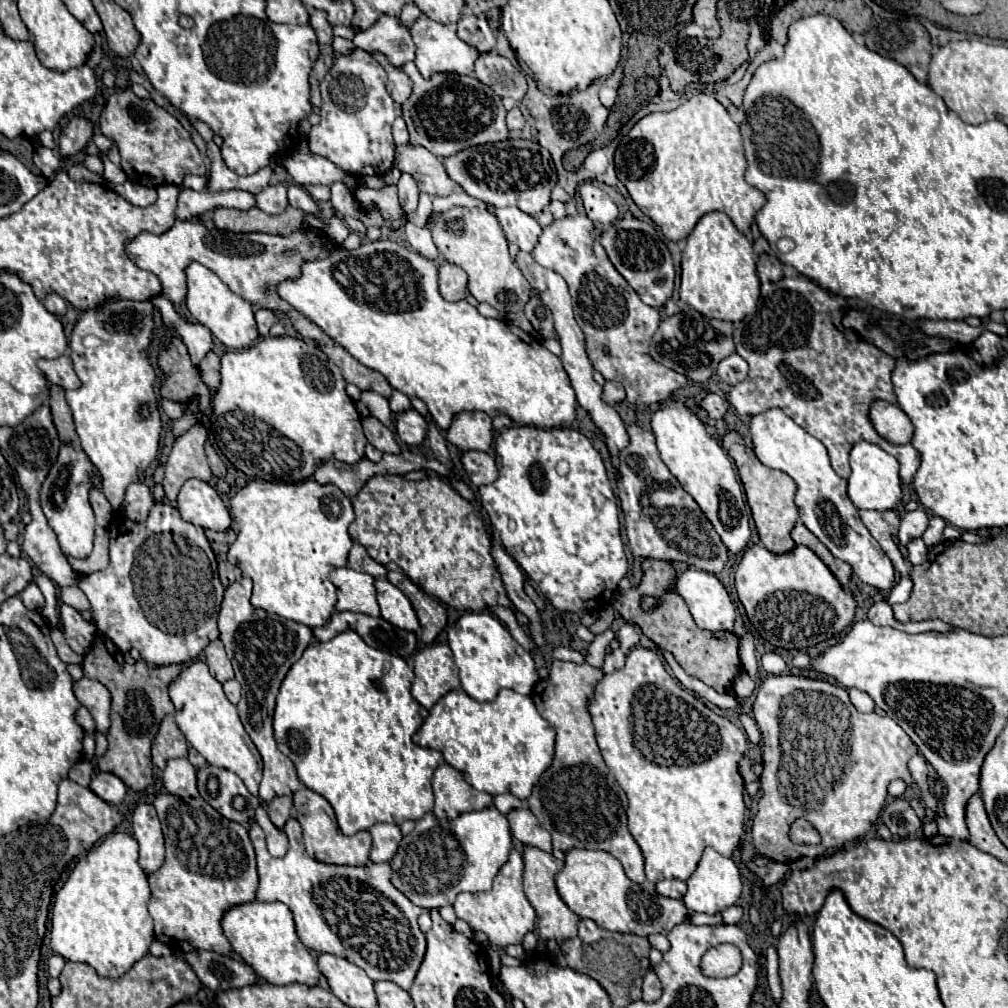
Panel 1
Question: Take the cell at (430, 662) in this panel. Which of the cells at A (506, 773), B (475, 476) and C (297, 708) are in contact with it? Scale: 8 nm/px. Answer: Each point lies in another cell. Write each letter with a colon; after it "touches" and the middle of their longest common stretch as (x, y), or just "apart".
A: touches (444, 695)
B: apart
C: touches (411, 685)

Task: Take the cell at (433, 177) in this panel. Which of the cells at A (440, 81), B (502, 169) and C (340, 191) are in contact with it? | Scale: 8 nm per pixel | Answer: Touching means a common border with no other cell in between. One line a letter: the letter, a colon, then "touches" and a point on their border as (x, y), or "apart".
A: touches (426, 149)
B: touches (448, 175)
C: apart

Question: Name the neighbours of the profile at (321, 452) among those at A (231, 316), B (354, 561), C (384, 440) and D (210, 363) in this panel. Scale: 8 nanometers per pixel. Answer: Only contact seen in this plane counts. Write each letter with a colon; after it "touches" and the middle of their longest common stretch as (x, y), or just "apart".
A: touches (243, 347)
B: apart
C: touches (362, 431)
D: touches (219, 371)

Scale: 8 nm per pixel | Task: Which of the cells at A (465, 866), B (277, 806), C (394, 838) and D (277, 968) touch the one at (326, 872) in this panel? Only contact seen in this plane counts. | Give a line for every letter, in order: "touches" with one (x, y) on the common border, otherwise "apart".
A: touches (401, 891)
B: touches (286, 821)
C: touches (378, 862)
D: touches (292, 918)

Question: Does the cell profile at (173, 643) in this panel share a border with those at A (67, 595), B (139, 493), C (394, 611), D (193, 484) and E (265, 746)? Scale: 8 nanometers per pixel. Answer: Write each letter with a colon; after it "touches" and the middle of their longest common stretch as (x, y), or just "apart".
A: touches (86, 596)
B: touches (148, 514)
C: apart
D: touches (188, 521)
E: touches (216, 622)

